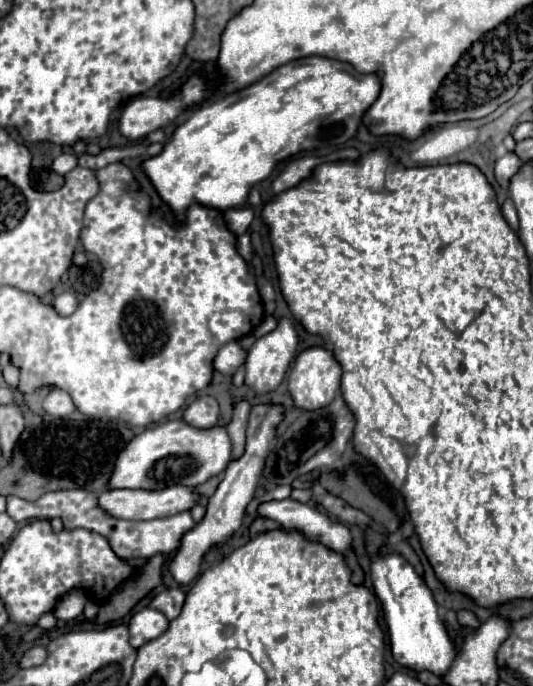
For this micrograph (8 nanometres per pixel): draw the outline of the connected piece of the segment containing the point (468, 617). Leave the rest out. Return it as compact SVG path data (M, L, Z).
M467 609L457 611L457 621L459 621L461 625L465 625L465 627L471 627L471 629L477 629L477 627L479 627L477 617L475 617L471 611L467 611Z

